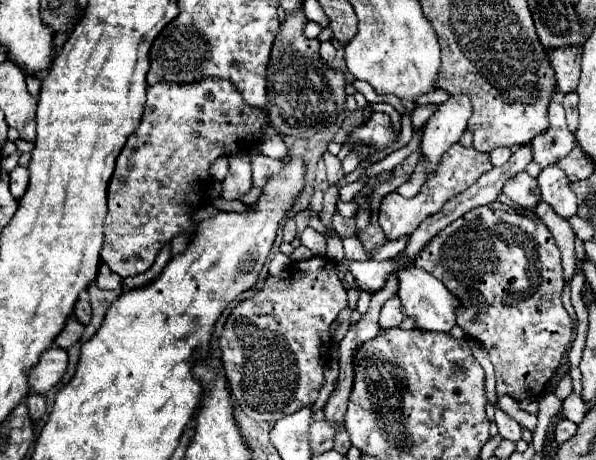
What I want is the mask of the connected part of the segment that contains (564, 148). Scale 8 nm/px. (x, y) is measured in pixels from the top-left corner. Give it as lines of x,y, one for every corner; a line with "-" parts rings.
557,92
549,104
549,128
547,128
547,132
537,136
531,142
533,160
541,168
547,168
547,164
567,156
575,148
575,136
571,136
571,132
567,128
561,100
563,100
563,94

